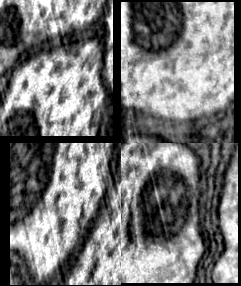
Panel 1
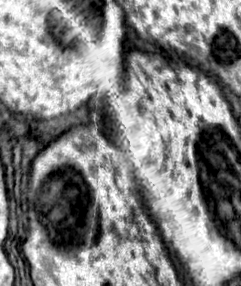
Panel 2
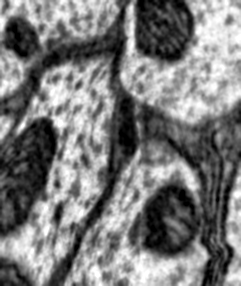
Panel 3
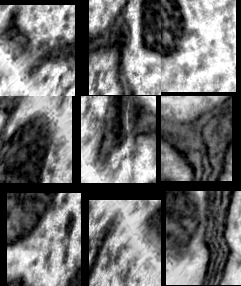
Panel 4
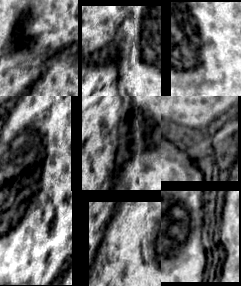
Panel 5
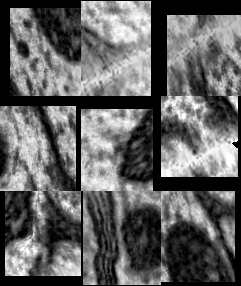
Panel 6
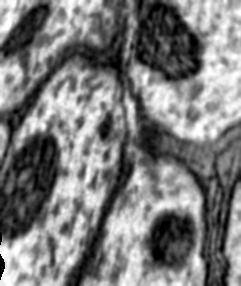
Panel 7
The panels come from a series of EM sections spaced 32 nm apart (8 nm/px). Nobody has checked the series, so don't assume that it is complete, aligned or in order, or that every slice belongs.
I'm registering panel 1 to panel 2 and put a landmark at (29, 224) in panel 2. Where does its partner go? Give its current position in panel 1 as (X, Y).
(198, 227)

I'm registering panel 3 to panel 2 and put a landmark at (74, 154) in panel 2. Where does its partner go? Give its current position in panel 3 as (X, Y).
(163, 166)

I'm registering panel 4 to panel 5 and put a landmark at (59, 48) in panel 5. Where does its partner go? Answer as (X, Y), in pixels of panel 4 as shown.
(53, 47)

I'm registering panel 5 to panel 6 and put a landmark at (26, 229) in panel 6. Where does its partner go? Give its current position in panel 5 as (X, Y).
(141, 58)

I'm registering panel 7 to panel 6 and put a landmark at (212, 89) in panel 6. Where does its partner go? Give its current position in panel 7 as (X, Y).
(109, 169)

